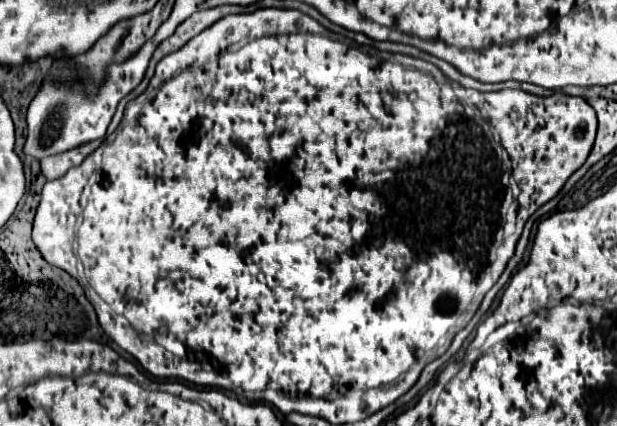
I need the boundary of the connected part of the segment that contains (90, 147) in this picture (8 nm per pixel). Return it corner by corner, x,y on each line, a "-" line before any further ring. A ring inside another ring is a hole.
94,140
90,144
82,144
78,148
72,148
72,152
64,152
62,156
52,156
40,162
42,166
42,174
46,180
56,180
62,178
70,168
78,166
90,152
94,152
100,146
102,140

